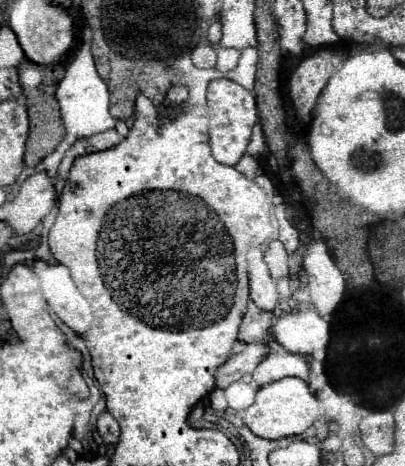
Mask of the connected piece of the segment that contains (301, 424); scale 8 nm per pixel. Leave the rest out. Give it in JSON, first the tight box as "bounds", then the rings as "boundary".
{"bounds":[240,377,320,439],"boundary":[[[282,377],[258,389],[256,403],[240,413],[244,423],[264,439],[282,439],[288,435],[300,435],[320,417],[320,401],[308,389],[308,383],[300,377]]]}

